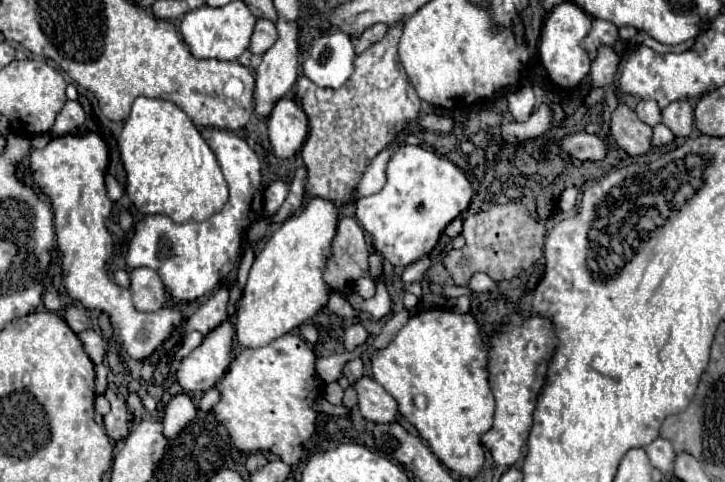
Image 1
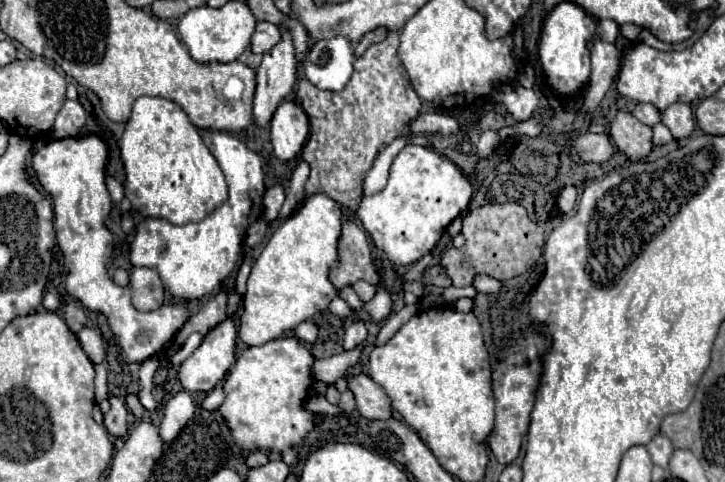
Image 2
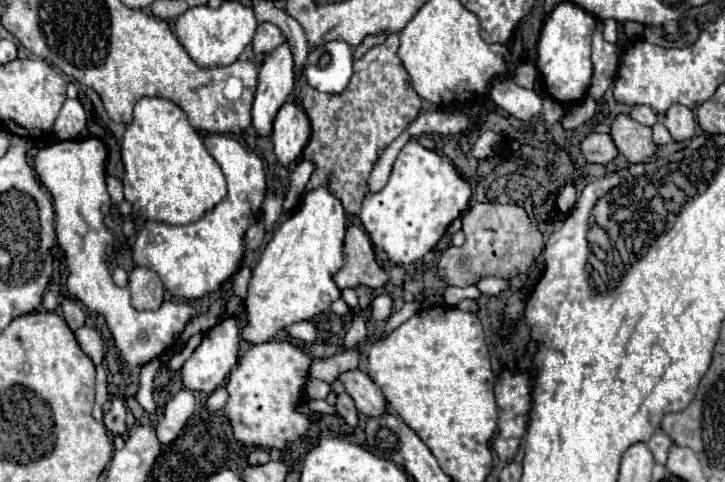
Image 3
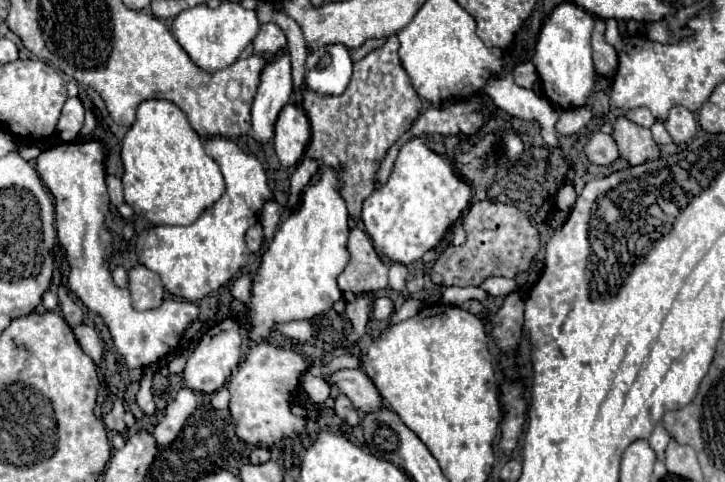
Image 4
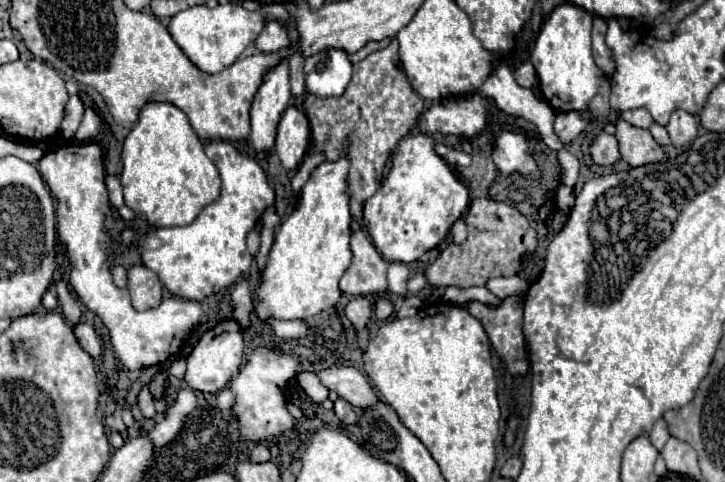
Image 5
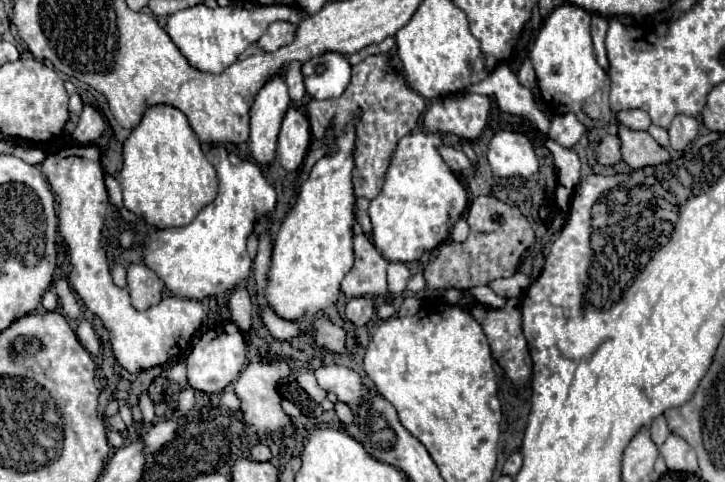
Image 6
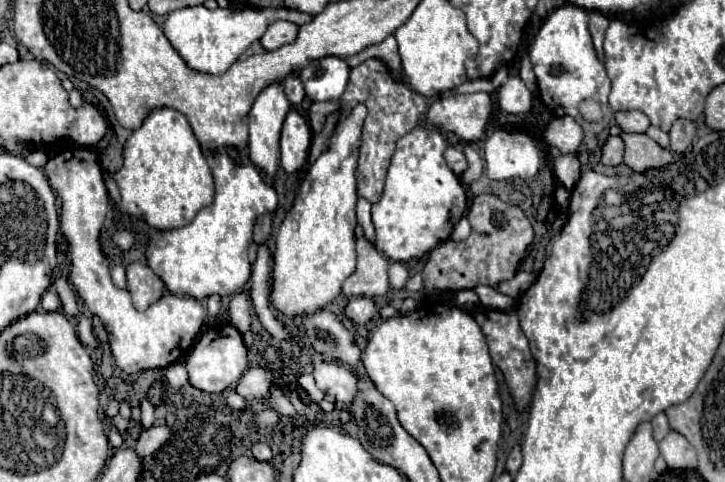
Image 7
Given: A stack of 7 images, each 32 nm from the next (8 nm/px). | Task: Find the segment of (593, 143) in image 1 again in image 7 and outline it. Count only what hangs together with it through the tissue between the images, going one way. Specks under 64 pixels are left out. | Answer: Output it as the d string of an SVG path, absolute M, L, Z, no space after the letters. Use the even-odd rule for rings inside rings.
M608 136L604 146L602 146L602 156L600 162L608 164L608 166L616 166L622 162L622 150L624 150L624 142L620 136Z

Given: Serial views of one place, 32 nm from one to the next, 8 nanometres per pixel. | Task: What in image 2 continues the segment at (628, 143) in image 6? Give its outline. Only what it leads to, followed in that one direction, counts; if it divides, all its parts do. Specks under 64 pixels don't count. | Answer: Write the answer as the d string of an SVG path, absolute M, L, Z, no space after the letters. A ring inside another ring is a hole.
M626 108L616 112L610 124L610 136L618 150L622 150L630 160L640 160L652 150L652 128L636 120L636 116Z

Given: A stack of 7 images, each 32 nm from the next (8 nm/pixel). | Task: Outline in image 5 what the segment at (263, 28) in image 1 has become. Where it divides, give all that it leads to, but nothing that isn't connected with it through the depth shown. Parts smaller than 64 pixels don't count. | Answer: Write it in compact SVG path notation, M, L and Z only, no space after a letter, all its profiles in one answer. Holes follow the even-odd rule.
M268 22L264 26L264 30L260 32L260 36L256 38L256 50L258 52L264 52L264 54L272 54L272 52L284 50L288 46L290 46L288 34L276 22Z

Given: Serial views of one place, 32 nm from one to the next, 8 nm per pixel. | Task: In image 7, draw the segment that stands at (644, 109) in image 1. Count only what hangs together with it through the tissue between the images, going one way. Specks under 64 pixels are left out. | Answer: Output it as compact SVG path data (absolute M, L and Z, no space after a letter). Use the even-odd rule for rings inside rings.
M628 110L628 112L616 112L616 124L626 132L646 132L650 120L640 110Z

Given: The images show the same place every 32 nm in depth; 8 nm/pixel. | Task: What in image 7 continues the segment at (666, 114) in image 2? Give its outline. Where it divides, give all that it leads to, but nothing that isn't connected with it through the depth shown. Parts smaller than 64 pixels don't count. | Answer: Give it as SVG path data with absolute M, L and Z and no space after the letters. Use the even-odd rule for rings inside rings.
M678 118L670 130L670 148L674 152L684 152L692 144L694 136L696 136L696 122Z

